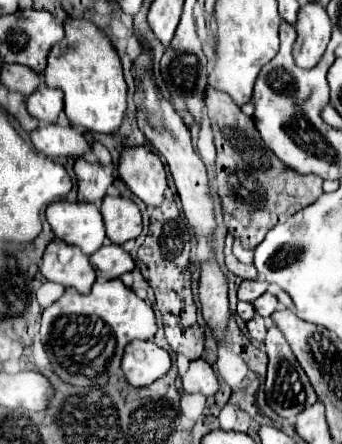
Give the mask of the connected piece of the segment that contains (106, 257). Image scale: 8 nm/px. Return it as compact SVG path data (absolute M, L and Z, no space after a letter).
M103 245L99 251L91 255L91 265L103 273L107 279L117 279L123 273L133 271L135 261L121 245Z

